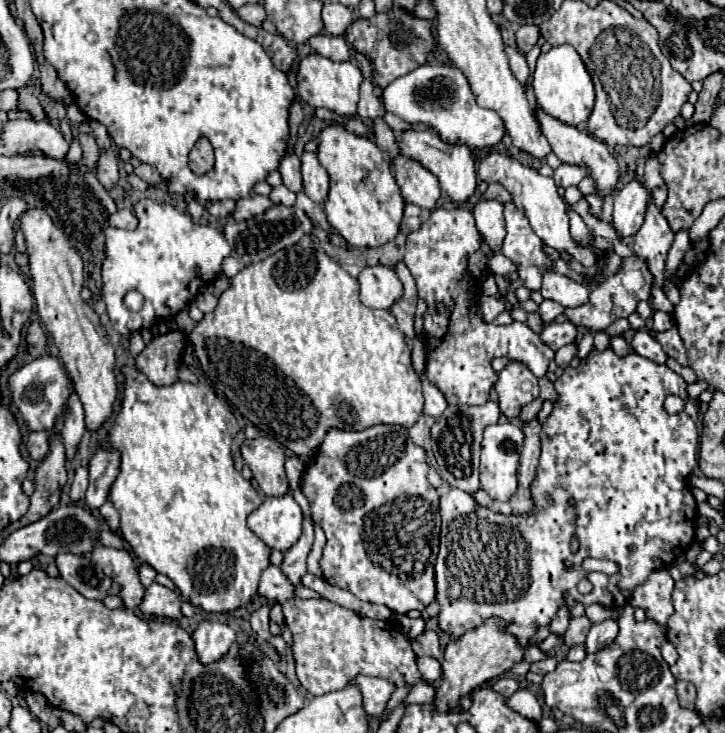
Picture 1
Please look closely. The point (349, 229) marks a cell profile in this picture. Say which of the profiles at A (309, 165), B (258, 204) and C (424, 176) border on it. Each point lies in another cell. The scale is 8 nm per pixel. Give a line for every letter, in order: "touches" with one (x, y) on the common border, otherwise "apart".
A: touches (328, 177)
B: apart
C: touches (397, 184)

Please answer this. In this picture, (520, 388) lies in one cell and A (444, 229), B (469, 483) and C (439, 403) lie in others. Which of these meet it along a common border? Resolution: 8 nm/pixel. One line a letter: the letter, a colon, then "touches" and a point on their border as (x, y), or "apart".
A: touches (525, 366)
B: touches (499, 408)
C: apart

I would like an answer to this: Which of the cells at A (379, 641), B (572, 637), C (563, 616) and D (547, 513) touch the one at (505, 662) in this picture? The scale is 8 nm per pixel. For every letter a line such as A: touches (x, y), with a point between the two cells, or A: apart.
A: touches (434, 694)
B: apart
C: apart
D: touches (502, 629)

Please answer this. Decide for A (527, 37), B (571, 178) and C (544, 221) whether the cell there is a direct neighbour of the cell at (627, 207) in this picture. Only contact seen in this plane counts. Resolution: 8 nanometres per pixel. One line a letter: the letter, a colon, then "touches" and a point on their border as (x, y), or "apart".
A: apart
B: apart
C: apart

